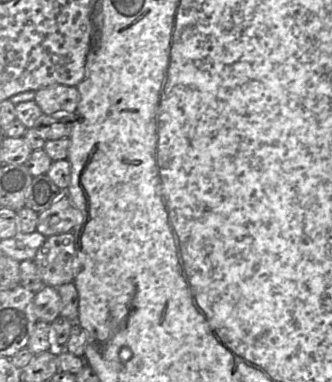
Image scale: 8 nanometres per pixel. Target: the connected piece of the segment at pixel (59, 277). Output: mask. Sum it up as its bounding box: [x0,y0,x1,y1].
[33,233,78,288]

